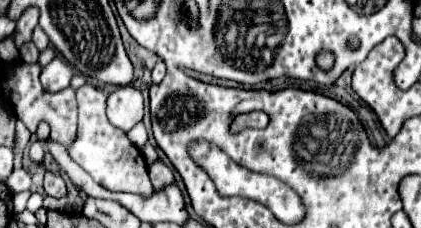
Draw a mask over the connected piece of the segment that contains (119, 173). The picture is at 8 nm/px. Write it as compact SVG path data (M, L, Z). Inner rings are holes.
M83 85L81 89L77 89L79 131L75 143L69 147L69 155L105 189L135 193L147 199L153 193L149 173L147 173L147 161L141 155L141 151L127 139L127 135L107 121L105 99L107 95L93 85Z

